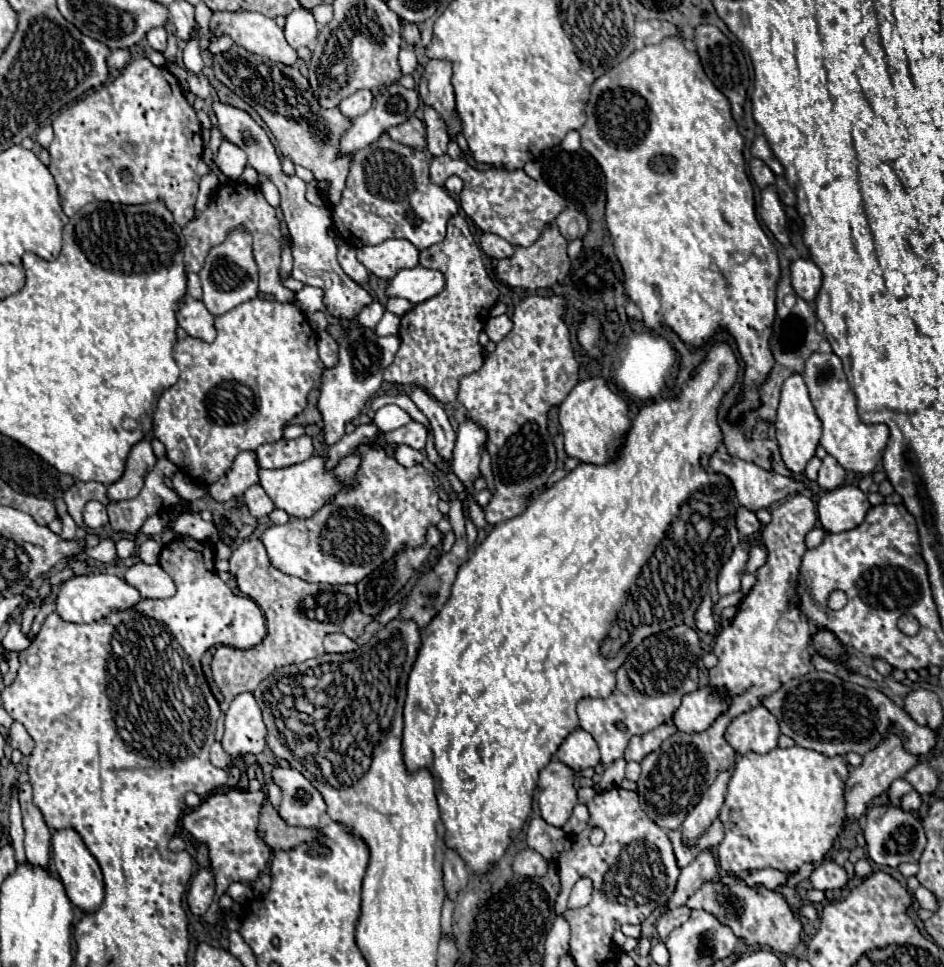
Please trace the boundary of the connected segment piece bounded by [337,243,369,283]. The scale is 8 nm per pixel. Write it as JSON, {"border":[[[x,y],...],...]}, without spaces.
{"border":[[[343,243],[338,248],[337,258],[343,271],[355,281],[355,283],[367,283],[369,273],[367,269],[357,261],[356,248],[348,243]]]}

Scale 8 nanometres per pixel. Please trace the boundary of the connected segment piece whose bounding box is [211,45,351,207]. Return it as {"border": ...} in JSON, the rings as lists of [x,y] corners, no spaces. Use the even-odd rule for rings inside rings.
{"border":[[[233,45],[225,53],[211,55],[211,63],[215,77],[261,115],[279,141],[281,155],[309,169],[317,181],[327,183],[327,205],[335,207],[341,201],[341,191],[349,175],[351,157],[341,153],[341,137],[349,131],[351,121],[343,117],[339,109],[325,109],[319,105],[309,89],[307,77],[297,67],[269,61],[239,45]]]}

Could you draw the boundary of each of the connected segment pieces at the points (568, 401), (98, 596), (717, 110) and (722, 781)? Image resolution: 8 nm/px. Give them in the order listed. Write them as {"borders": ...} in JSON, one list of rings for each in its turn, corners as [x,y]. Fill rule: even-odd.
{"borders":[[[[589,377],[585,381],[579,381],[571,389],[571,393],[559,405],[559,423],[565,437],[567,455],[595,465],[615,459],[623,443],[623,435],[631,427],[627,403],[623,401],[623,397],[609,389],[603,377]]],[[[91,573],[91,575],[79,575],[61,585],[59,597],[57,597],[57,613],[71,623],[93,623],[99,621],[101,617],[107,617],[109,613],[125,611],[131,609],[141,601],[141,593],[133,589],[125,579],[119,579],[115,575],[101,575],[101,573]]],[[[665,37],[657,45],[645,45],[643,49],[635,49],[621,65],[615,65],[605,75],[601,75],[593,87],[591,97],[587,103],[587,123],[581,127],[581,147],[601,165],[605,175],[607,187],[607,229],[613,239],[615,255],[625,273],[625,291],[627,295],[639,305],[643,313],[643,323],[649,329],[657,329],[661,323],[673,327],[677,335],[689,343],[691,347],[701,347],[705,341],[713,337],[719,327],[725,327],[737,341],[739,353],[745,359],[745,379],[743,379],[743,395],[739,403],[733,407],[729,419],[737,419],[743,411],[753,409],[759,405],[759,387],[769,375],[773,367],[773,355],[769,353],[769,337],[771,325],[775,319],[775,285],[779,281],[779,261],[777,249],[761,229],[755,217],[755,203],[753,203],[753,187],[745,173],[745,159],[743,159],[743,137],[737,131],[737,123],[731,117],[731,107],[727,97],[709,81],[703,71],[703,65],[697,57],[697,51],[689,51],[681,37]]],[[[733,769],[717,773],[715,783],[703,793],[701,801],[695,805],[695,809],[683,821],[683,825],[681,825],[681,829],[683,829],[683,841],[687,845],[695,845],[695,841],[707,831],[707,827],[719,815],[719,809],[721,809],[721,805],[725,801],[727,783],[731,779],[731,773],[733,773]]]]}

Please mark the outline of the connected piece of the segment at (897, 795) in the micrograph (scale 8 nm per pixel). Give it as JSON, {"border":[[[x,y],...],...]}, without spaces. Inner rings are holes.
{"border":[[[897,779],[897,781],[893,781],[891,787],[889,787],[889,801],[897,805],[897,803],[901,801],[901,797],[907,795],[911,789],[913,789],[913,787],[911,787],[911,783],[909,783],[907,779]]]}

